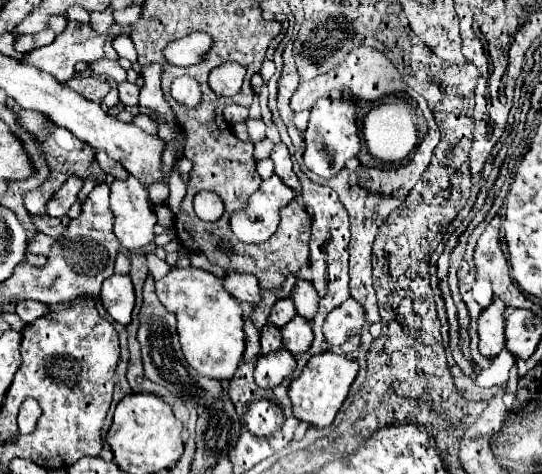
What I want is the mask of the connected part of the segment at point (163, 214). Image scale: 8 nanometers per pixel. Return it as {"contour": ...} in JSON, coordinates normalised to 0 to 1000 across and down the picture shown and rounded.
{"contour":[[[303,428],[284,432],[284,441],[288,441],[288,454],[292,454],[292,470],[295,470],[295,475],[303,475],[303,479],[314,479],[314,475],[317,475],[317,462],[321,462],[317,445],[314,445]]]}

